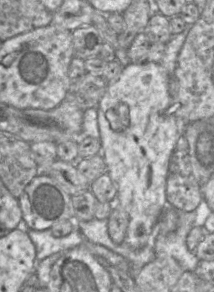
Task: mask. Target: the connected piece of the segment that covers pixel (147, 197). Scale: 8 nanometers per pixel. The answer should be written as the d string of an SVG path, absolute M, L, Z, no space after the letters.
M144 62L124 67L117 80L108 83L107 90L99 102L98 125L101 140L101 155L107 173L117 188L118 205L126 212L128 227L124 242L138 250L151 245L154 226L168 205L166 197L167 176L171 155L179 138L177 118L166 112L172 105L169 92L169 75L161 63Z

